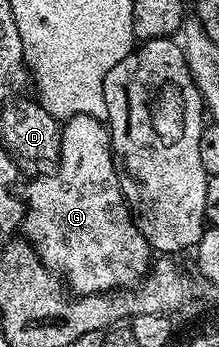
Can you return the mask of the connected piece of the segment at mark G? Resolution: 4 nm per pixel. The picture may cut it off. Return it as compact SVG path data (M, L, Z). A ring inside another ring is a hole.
M78 115L63 122L59 165L47 175L33 176L29 180L32 182L28 190L22 193L26 202L23 236L36 248L44 266L63 278L67 288L81 297L127 290L147 274L154 261L154 250L136 224L129 198L126 193L124 197L124 189L120 186L119 176L118 161L112 152L112 134L107 124L98 117Z

